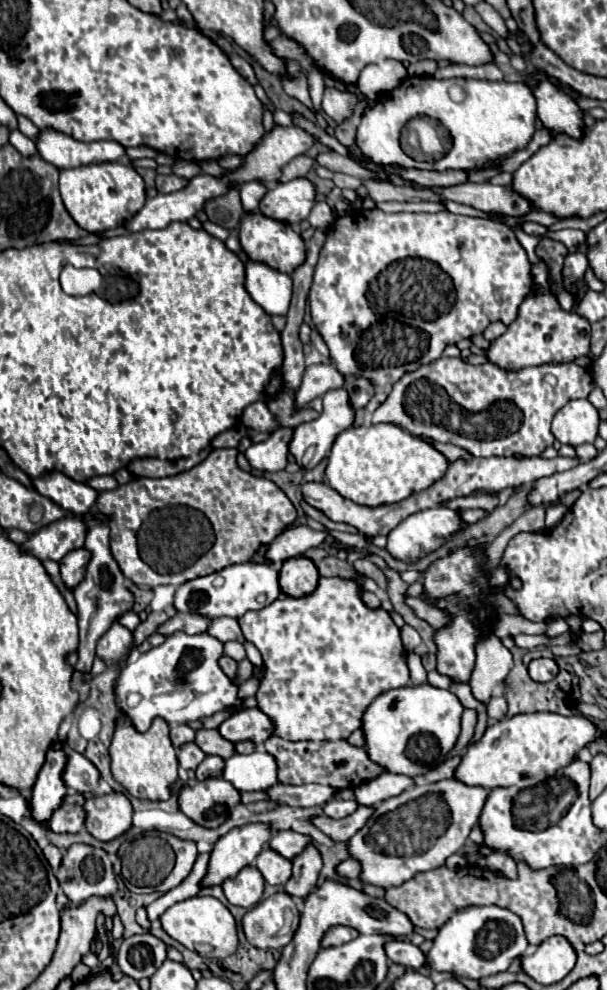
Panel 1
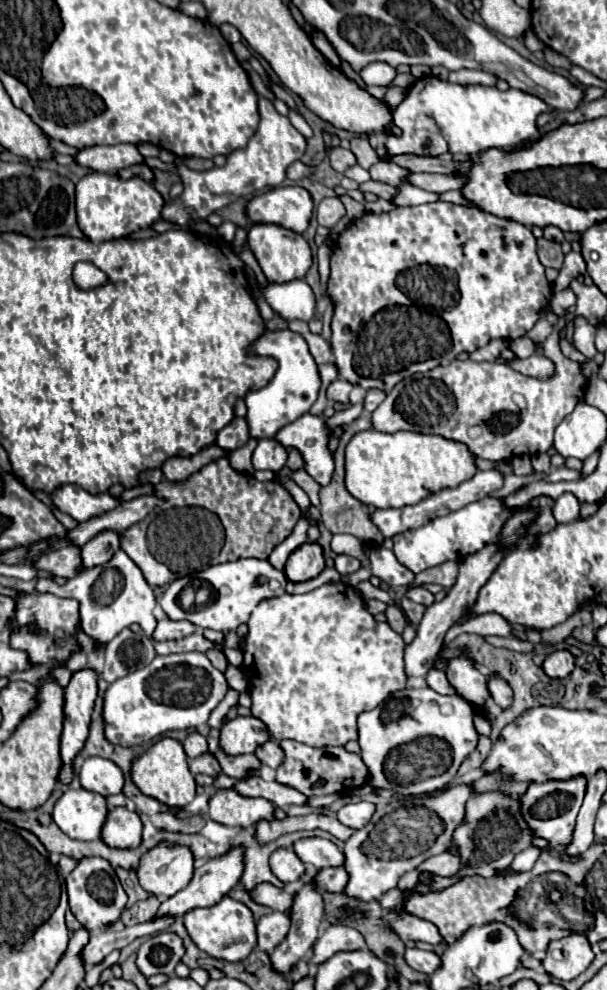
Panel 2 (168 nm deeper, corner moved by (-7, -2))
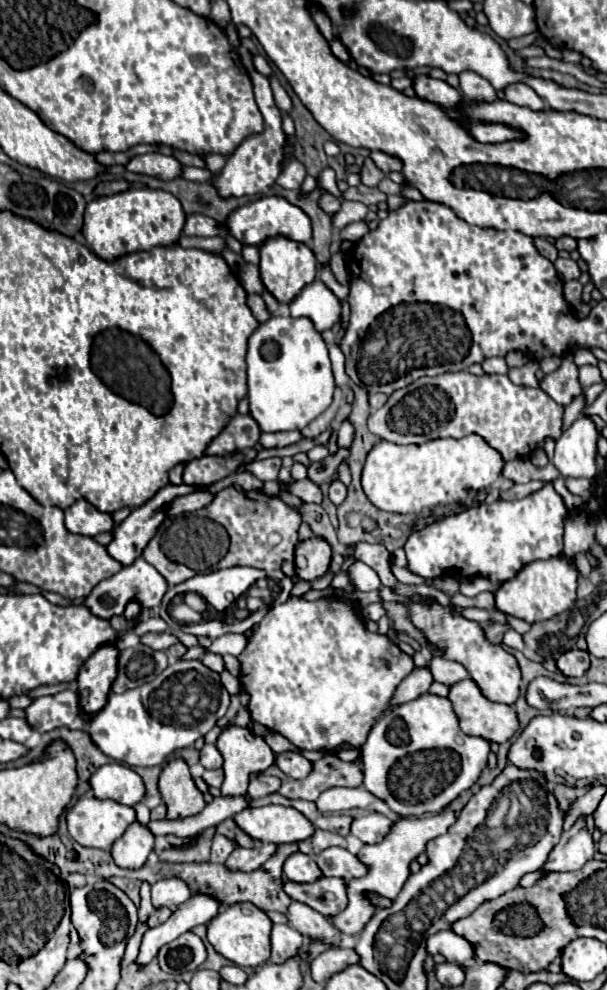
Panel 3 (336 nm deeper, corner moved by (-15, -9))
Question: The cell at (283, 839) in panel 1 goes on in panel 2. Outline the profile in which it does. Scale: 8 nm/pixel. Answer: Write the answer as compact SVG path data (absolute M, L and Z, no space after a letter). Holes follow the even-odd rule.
M300 839L294 843L294 853L310 869L344 865L344 853L328 839Z

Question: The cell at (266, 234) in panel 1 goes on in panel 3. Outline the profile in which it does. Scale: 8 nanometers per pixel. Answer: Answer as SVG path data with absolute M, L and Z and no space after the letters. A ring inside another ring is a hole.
M274 236L268 238L260 244L260 274L262 274L262 282L266 286L266 290L270 290L278 302L288 304L296 294L300 294L300 290L314 282L318 272L318 264L316 264L316 256L312 252L310 246L294 242L286 236Z

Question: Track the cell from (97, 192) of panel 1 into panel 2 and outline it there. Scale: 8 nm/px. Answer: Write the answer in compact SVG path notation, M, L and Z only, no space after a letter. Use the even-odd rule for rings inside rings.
M90 173L80 179L76 185L76 213L78 213L78 225L82 233L94 241L112 241L122 239L138 229L146 229L152 223L160 221L160 213L164 207L162 195L146 181L132 177L122 181L116 175L108 173Z

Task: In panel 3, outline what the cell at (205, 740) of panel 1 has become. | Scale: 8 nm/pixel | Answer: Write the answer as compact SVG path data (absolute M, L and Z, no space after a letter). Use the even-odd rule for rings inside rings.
M254 774L250 776L250 784L248 784L248 796L252 798L262 798L268 794L278 792L280 788L280 778L278 776L266 776L266 774Z

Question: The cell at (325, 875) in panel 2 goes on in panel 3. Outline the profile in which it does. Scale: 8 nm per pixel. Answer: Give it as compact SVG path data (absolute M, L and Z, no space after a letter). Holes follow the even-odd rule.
M322 876L310 884L292 884L286 882L284 890L296 902L308 904L318 910L322 916L336 916L346 908L346 880L342 878L326 878Z

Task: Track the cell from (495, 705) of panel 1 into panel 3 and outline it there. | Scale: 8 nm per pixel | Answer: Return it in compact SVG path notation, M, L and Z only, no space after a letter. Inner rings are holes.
M418 596L410 606L410 614L412 622L426 634L426 638L444 650L444 658L460 662L470 672L470 676L478 682L480 690L488 700L514 706L520 696L520 668L516 664L516 658L502 650L502 646L488 644L484 638L484 630L478 622L470 622L462 616L456 616L438 602L428 608L418 602Z

